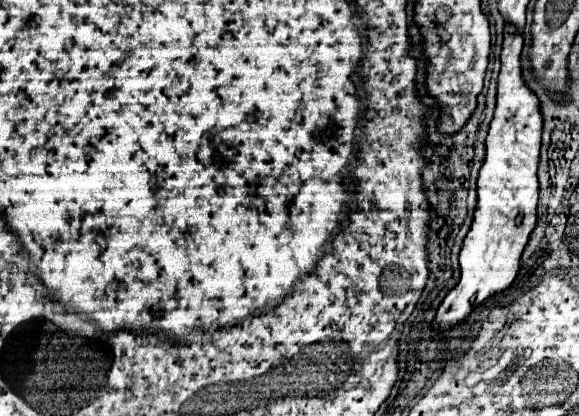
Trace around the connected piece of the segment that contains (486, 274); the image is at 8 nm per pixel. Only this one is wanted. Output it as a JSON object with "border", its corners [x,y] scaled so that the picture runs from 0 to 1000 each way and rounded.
{"border":[[[876,55],[865,123],[858,257],[841,325],[841,373],[824,430],[824,498],[793,608],[796,675],[765,719],[748,776],[751,791],[789,781],[820,743],[820,733],[886,680],[896,651],[900,608],[927,536],[927,392],[938,281],[924,224],[917,224],[900,190],[900,118],[900,75]]]}

